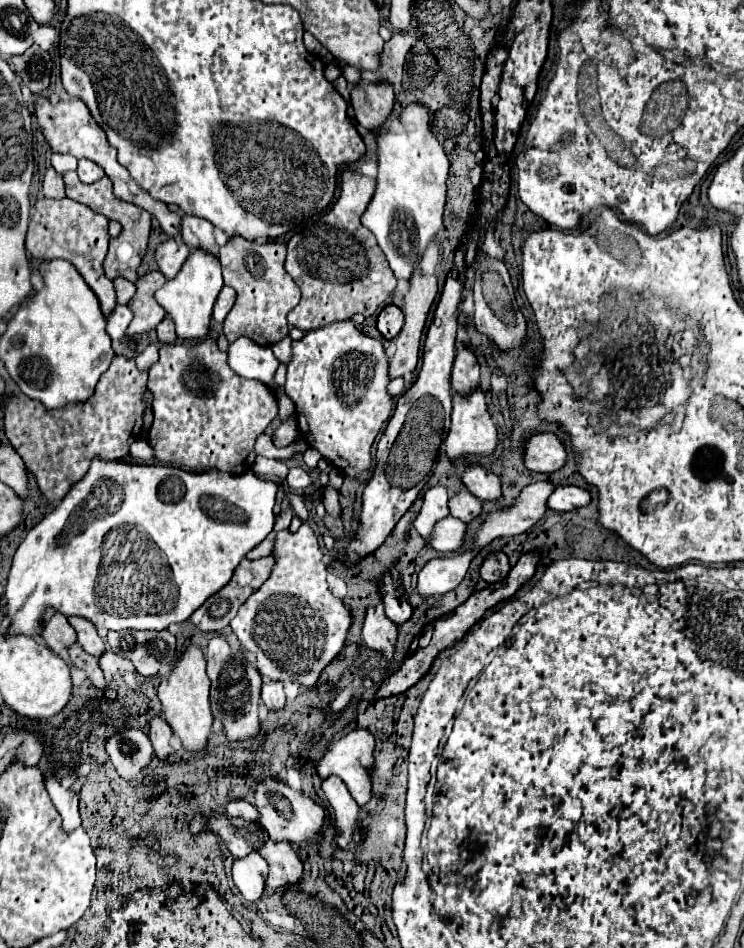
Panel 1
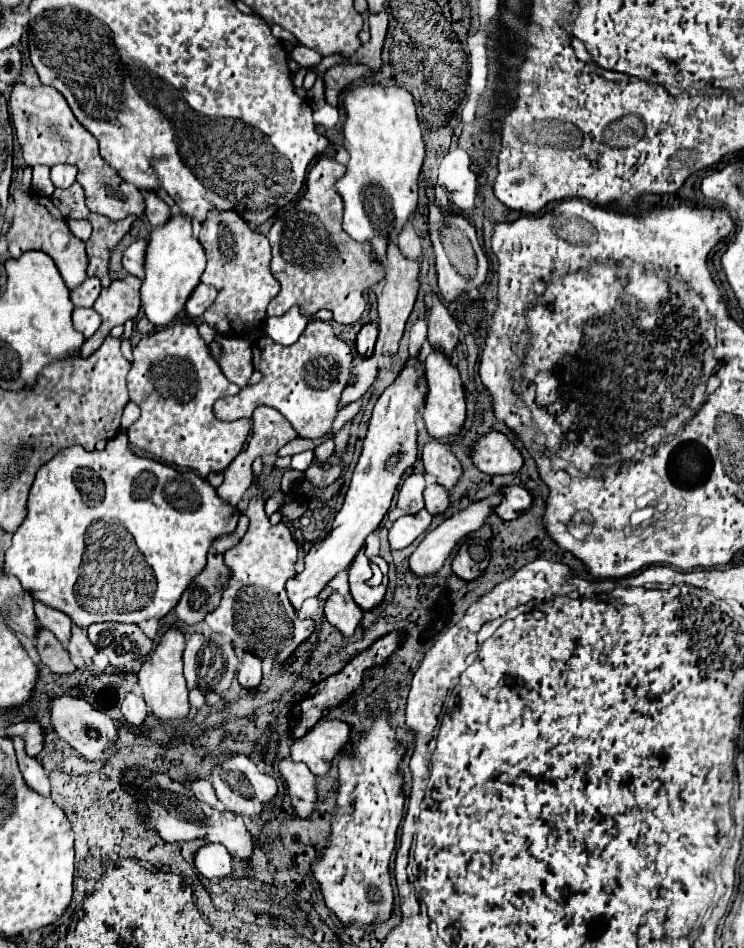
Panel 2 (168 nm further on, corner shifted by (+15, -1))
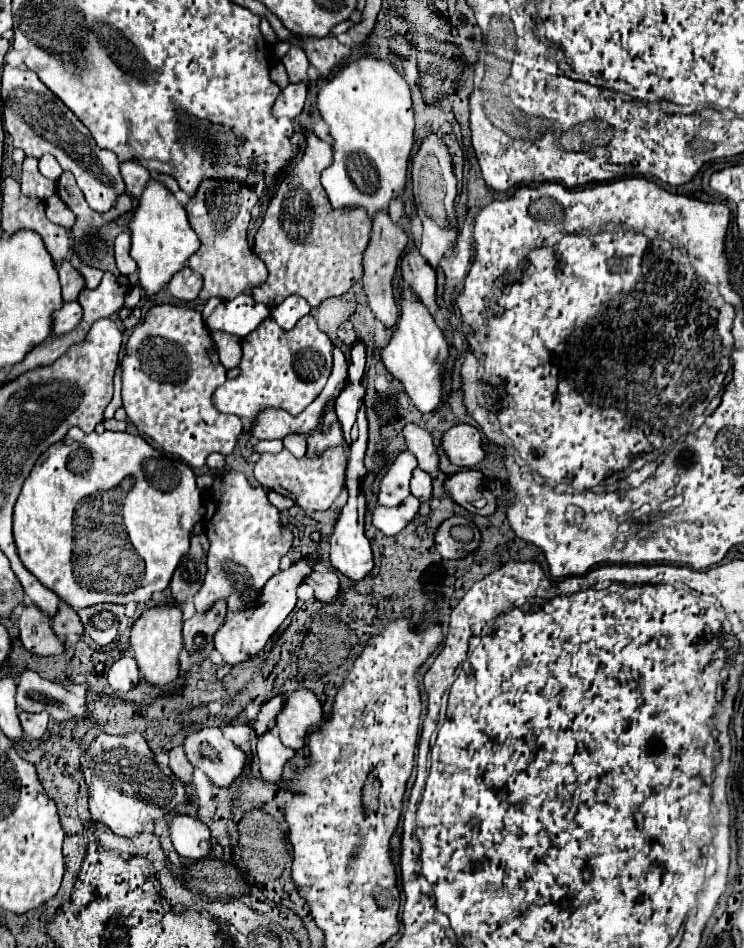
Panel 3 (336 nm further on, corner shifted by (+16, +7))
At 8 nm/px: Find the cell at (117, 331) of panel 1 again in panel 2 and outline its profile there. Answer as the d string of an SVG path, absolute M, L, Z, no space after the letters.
M77 307L73 311L73 327L77 327L77 331L89 339L97 331L97 327L101 327L101 315L97 315L97 311L93 309Z

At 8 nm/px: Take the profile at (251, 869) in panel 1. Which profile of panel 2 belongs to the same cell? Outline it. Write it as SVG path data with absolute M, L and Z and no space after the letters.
M219 843L203 845L193 861L207 879L225 879L233 873L233 855Z

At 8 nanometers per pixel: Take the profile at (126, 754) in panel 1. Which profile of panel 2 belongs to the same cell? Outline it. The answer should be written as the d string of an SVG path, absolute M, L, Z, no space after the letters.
M69 695L51 701L51 725L61 739L65 739L73 749L77 749L89 761L101 761L105 751L109 753L111 749L115 749L115 743L119 739L117 725L113 723L113 719L109 719L103 711L93 709L85 699Z

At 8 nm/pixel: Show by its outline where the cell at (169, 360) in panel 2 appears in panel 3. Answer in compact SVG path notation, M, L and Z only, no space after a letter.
M168 303L154 305L144 315L144 319L134 327L134 333L126 343L120 365L122 365L122 405L128 413L128 419L136 425L142 437L150 439L160 451L180 457L192 469L204 467L206 457L210 453L222 455L232 453L242 433L242 421L236 415L220 413L212 403L216 387L220 387L226 381L226 369L218 361L212 335L206 329L200 311Z

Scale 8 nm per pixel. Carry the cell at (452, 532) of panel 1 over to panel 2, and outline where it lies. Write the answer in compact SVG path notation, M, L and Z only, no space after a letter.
M425 509L415 515L405 515L397 519L389 529L391 549L407 549L421 533L429 529L431 521L433 521L433 515L429 515Z

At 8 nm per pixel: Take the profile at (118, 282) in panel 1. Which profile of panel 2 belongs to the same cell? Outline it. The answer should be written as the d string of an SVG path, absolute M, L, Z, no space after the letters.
M89 277L81 287L71 291L71 299L75 307L93 307L101 293L101 281L97 277Z

